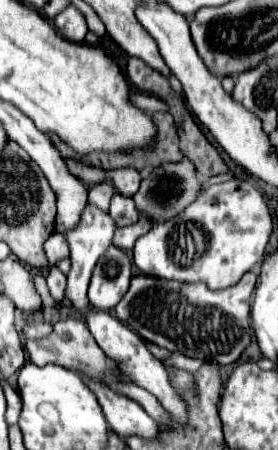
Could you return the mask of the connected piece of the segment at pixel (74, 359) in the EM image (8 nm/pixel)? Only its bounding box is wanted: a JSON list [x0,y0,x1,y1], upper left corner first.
[24,318,114,380]

